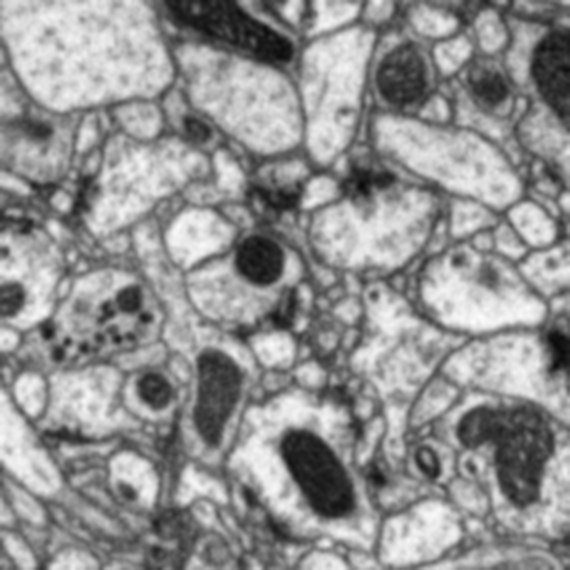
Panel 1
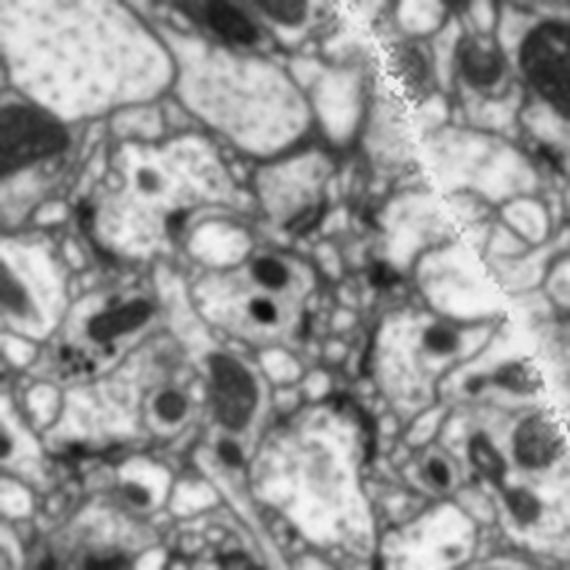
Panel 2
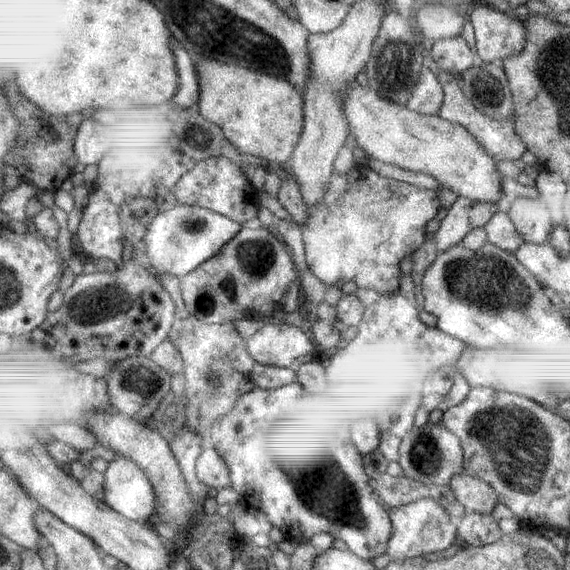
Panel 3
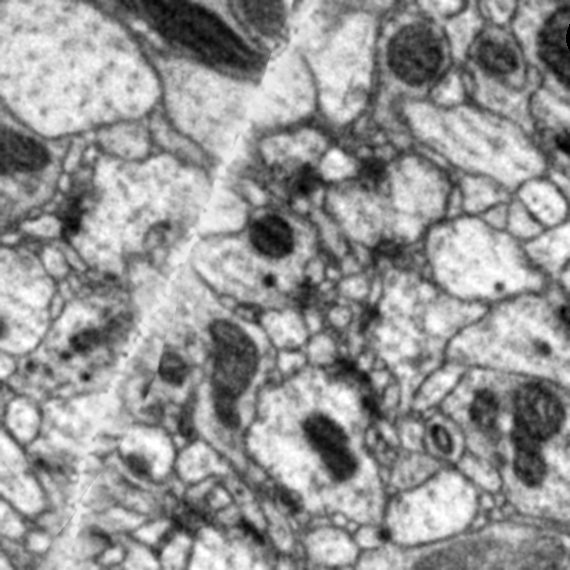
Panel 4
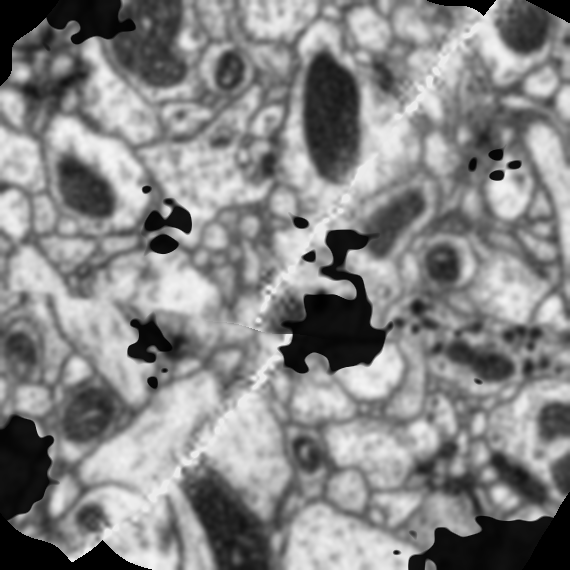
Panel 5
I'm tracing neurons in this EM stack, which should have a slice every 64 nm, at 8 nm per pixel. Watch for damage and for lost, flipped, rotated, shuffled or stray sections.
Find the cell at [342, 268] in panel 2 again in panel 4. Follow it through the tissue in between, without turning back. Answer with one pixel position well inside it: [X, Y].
[327, 228]

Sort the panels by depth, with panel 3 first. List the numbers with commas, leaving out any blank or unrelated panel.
3, 5, 1, 4, 2

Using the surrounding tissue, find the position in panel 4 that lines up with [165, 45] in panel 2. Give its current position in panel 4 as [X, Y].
[148, 60]

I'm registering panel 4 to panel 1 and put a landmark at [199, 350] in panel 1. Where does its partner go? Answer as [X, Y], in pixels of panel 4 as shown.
[210, 326]

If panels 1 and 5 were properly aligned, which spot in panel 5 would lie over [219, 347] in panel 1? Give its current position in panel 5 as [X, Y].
[361, 257]

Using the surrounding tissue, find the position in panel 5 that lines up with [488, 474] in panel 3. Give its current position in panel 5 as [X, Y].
[188, 24]

